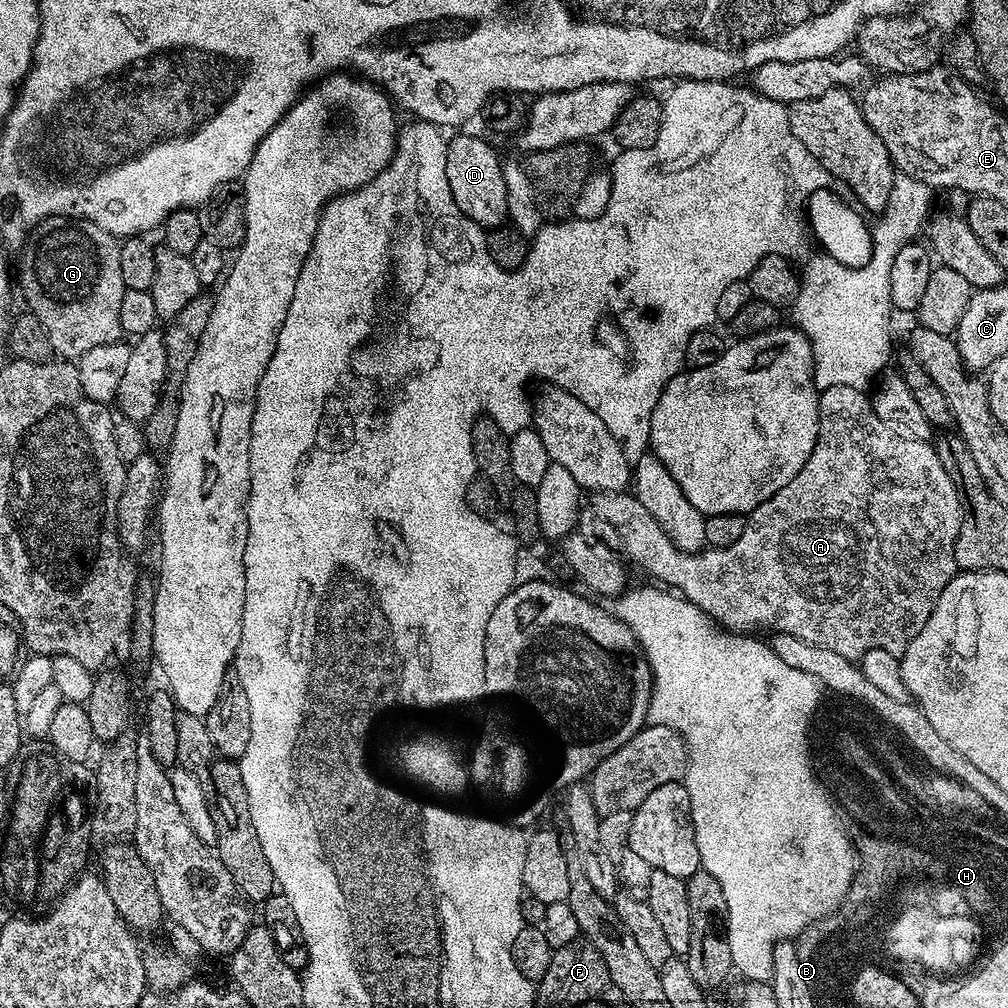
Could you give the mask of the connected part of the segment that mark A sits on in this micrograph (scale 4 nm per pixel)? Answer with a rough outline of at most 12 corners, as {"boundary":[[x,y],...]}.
{"boundary":[[867,391],[742,538],[591,507],[717,625],[899,657],[957,575],[960,491]]}

